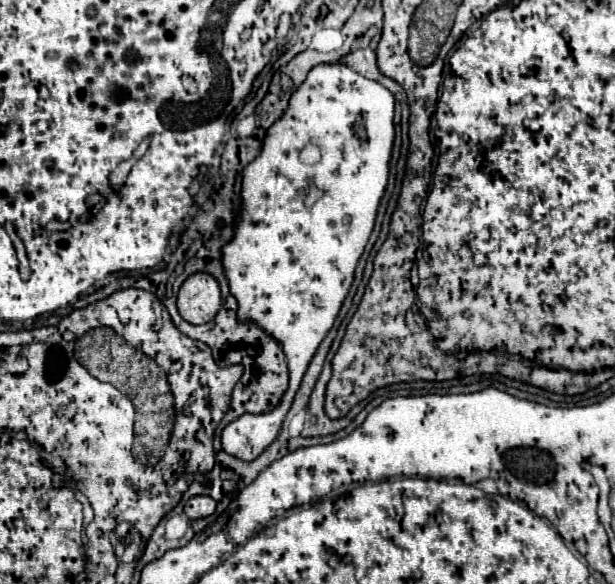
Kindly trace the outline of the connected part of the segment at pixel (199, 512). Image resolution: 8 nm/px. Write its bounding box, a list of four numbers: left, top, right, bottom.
[184,496,216,520]

